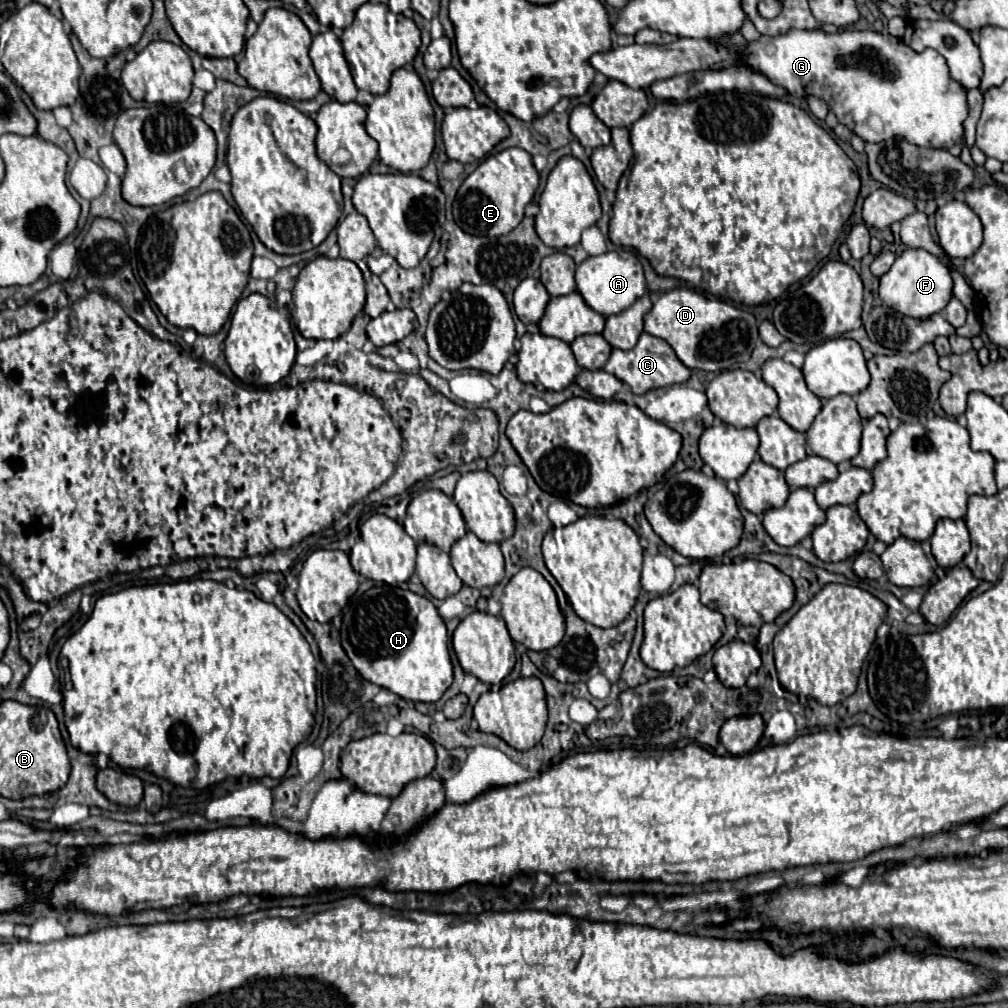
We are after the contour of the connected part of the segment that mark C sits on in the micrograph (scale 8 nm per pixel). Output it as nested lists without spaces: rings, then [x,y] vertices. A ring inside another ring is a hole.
[[[646,332],[640,336],[638,344],[632,350],[614,348],[604,370],[608,374],[614,374],[618,380],[626,382],[634,394],[644,394],[648,390],[672,386],[672,384],[684,384],[690,378],[690,370],[676,358],[674,350],[662,338],[650,336]]]

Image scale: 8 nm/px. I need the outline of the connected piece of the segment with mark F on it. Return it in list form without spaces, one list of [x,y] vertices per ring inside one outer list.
[[[908,248],[896,258],[888,274],[880,276],[878,296],[886,306],[904,316],[930,318],[932,314],[940,312],[952,298],[952,278],[948,268],[934,254],[922,248]]]

